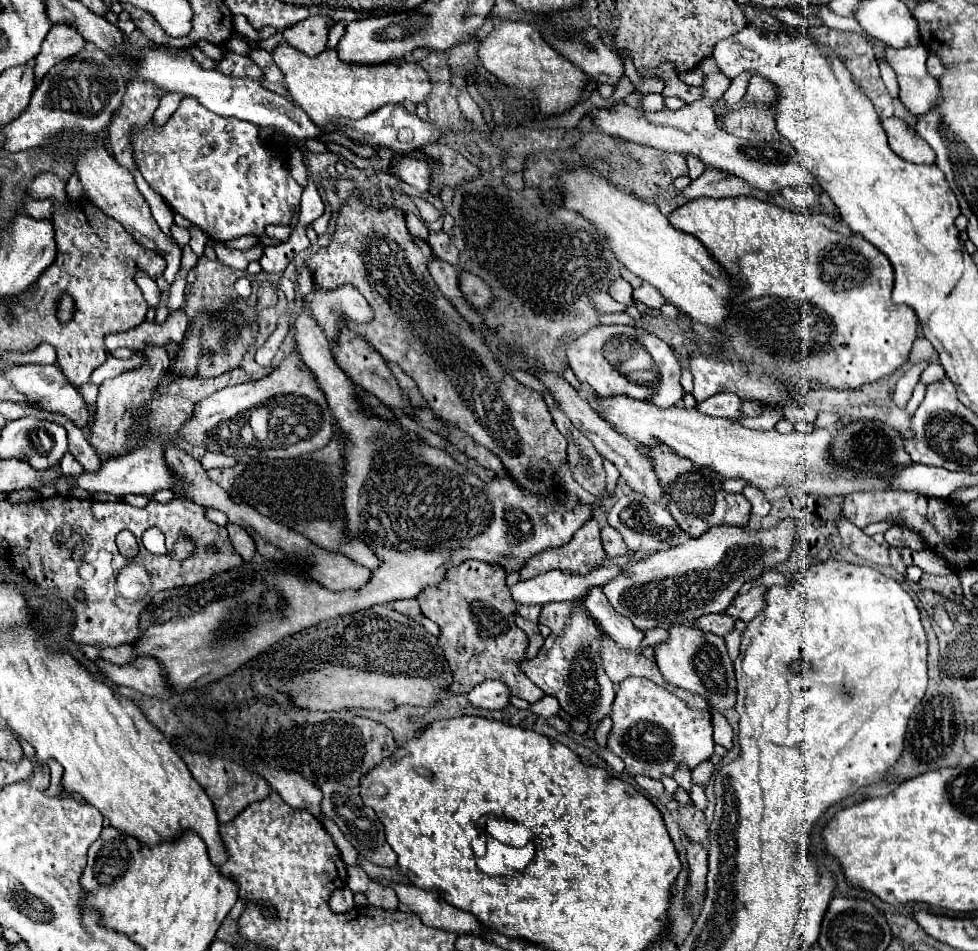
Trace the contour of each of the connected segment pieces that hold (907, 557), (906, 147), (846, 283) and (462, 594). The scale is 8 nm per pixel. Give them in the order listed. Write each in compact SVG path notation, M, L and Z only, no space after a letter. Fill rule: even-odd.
M902 548L902 550L900 550L900 554L902 554L902 558L904 558L906 566L916 564L916 566L918 566L918 568L922 568L924 572L938 574L938 576L944 576L944 574L948 574L948 572L950 572L950 568L948 568L948 564L944 562L944 558L942 558L942 556L938 556L938 554L934 554L934 552L930 552L930 550L914 552L914 550L910 550L910 548Z
M894 116L886 118L882 120L882 128L886 130L888 144L894 154L916 164L934 164L936 156L932 148L904 120L894 118Z
M738 196L738 198L696 198L686 202L684 206L676 208L670 214L670 224L686 234L696 236L700 242L704 242L704 246L716 256L718 264L724 266L740 284L746 284L746 288L742 288L740 293L736 295L736 300L730 304L732 312L724 324L722 332L722 340L726 342L722 346L722 354L720 358L730 358L730 364L712 364L706 366L706 358L704 356L696 356L690 360L690 370L694 374L694 398L706 400L718 392L734 392L738 394L742 400L758 400L762 404L776 404L780 400L786 398L784 394L784 384L786 382L816 382L816 384L824 384L828 388L860 388L864 384L870 382L878 382L886 376L890 376L898 366L902 366L908 360L908 354L912 350L912 342L918 336L918 318L916 312L912 312L910 306L896 306L892 304L890 296L892 296L892 288L894 288L894 270L890 266L890 260L878 250L874 248L868 240L864 240L860 234L852 232L844 222L836 222L834 218L826 216L826 214L808 214L808 212L792 212L792 210L784 210L772 202L762 202L758 198L752 196ZM778 376L784 376L786 382L782 382Z
M478 560L450 568L446 580L424 589L418 596L422 614L440 626L438 644L442 646L450 668L454 670L454 684L448 688L454 694L466 694L484 680L500 680L508 684L514 696L535 703L545 694L536 688L520 670L518 660L526 658L528 638L516 626L516 604L506 586L506 572Z

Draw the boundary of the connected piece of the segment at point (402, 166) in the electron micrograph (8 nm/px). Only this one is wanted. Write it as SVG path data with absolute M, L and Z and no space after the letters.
M408 156L396 158L396 162L392 164L392 172L396 178L414 186L418 192L426 192L430 186L430 172L424 160L414 160Z

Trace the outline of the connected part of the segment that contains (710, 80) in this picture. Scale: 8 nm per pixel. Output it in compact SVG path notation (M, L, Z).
M708 74L704 80L704 100L698 100L694 104L686 104L684 108L672 112L672 110L662 110L662 112L644 112L644 110L634 110L626 104L618 104L610 110L606 108L592 108L582 120L592 122L594 128L600 132L614 136L614 138L624 138L630 142L638 142L644 146L652 146L658 150L666 152L676 152L676 154L692 154L700 158L706 166L712 166L716 170L730 172L742 180L746 180L750 186L766 190L766 192L780 192L786 186L816 186L814 176L800 166L798 162L798 152L790 144L782 142L762 142L762 140L742 140L738 136L730 136L724 132L718 122L714 120L712 112L712 102L718 100L730 86L730 80L722 74Z

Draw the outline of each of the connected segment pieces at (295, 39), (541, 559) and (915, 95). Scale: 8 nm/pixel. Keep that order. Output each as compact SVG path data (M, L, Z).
M312 16L312 18L284 30L284 40L288 40L288 44L298 48L300 52L304 52L308 56L316 56L326 50L328 30L332 26L334 26L332 20Z
M590 518L566 546L552 548L534 556L520 570L520 582L536 578L538 574L544 574L548 570L562 570L568 574L586 576L602 566L604 558L606 552L600 540L600 524L596 522L596 518Z
M920 44L916 48L886 48L886 60L892 64L898 84L900 102L918 118L938 108L942 100L940 82L926 70L928 50Z

